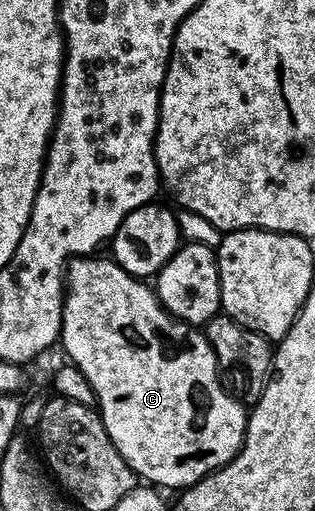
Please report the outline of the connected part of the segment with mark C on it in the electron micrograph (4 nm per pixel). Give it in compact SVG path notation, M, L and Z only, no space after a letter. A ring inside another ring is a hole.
M89 255L86 257L69 258L64 268L64 281L66 292L62 297L64 314L62 315L62 327L60 328L59 344L64 345L68 352L67 360L75 365L78 371L89 381L90 387L96 396L96 405L100 414L100 422L106 427L114 447L122 455L124 462L133 469L137 478L146 480L156 487L165 490L183 490L194 482L200 481L208 473L221 469L223 465L234 460L236 453L244 442L244 432L248 426L248 413L245 406L237 401L227 388L222 384L216 367L216 353L210 347L207 337L199 328L190 327L186 322L179 321L172 313L164 310L164 305L156 297L156 290L151 284L145 283L141 278L131 277L130 274L118 263L107 256Z

